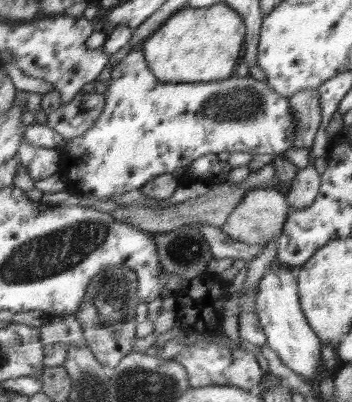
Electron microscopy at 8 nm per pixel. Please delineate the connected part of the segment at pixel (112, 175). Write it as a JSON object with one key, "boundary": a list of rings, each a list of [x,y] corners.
{"boundary":[[[138,46],[127,56],[123,57],[113,70],[109,78],[109,85],[107,84],[107,91],[105,92],[105,105],[103,111],[97,117],[97,121],[83,133],[72,139],[67,139],[67,145],[61,149],[59,156],[58,174],[64,177],[66,182],[66,190],[76,194],[81,193],[85,195],[93,195],[99,197],[99,200],[107,201],[113,195],[120,195],[121,193],[129,192],[135,189],[140,189],[149,180],[156,176],[161,176],[163,173],[172,173],[177,168],[185,168],[189,166],[197,158],[205,156],[209,153],[218,154],[220,152],[248,152],[254,154],[281,154],[287,150],[293,149],[293,140],[295,140],[295,132],[297,132],[297,125],[295,125],[295,115],[291,111],[291,104],[289,104],[289,97],[281,97],[279,93],[273,91],[265,81],[253,79],[249,74],[243,77],[238,77],[235,73],[231,77],[225,79],[209,81],[209,82],[161,82],[159,83],[155,75],[149,70],[147,62],[145,62],[145,54],[142,52],[141,46]]]}

